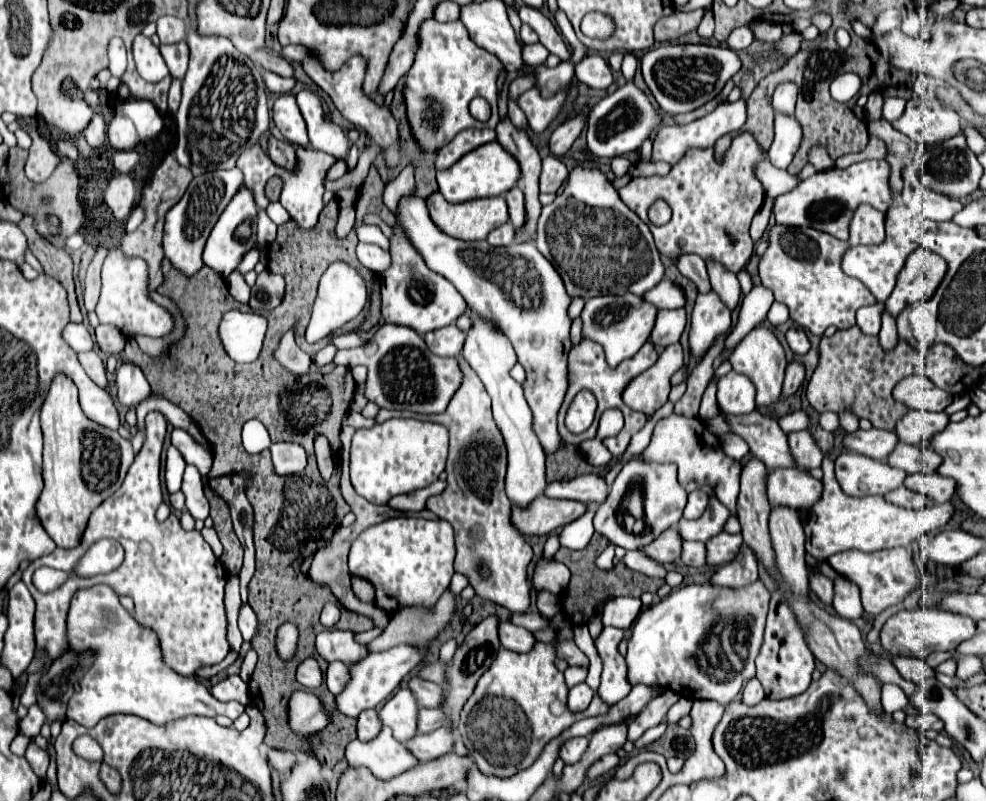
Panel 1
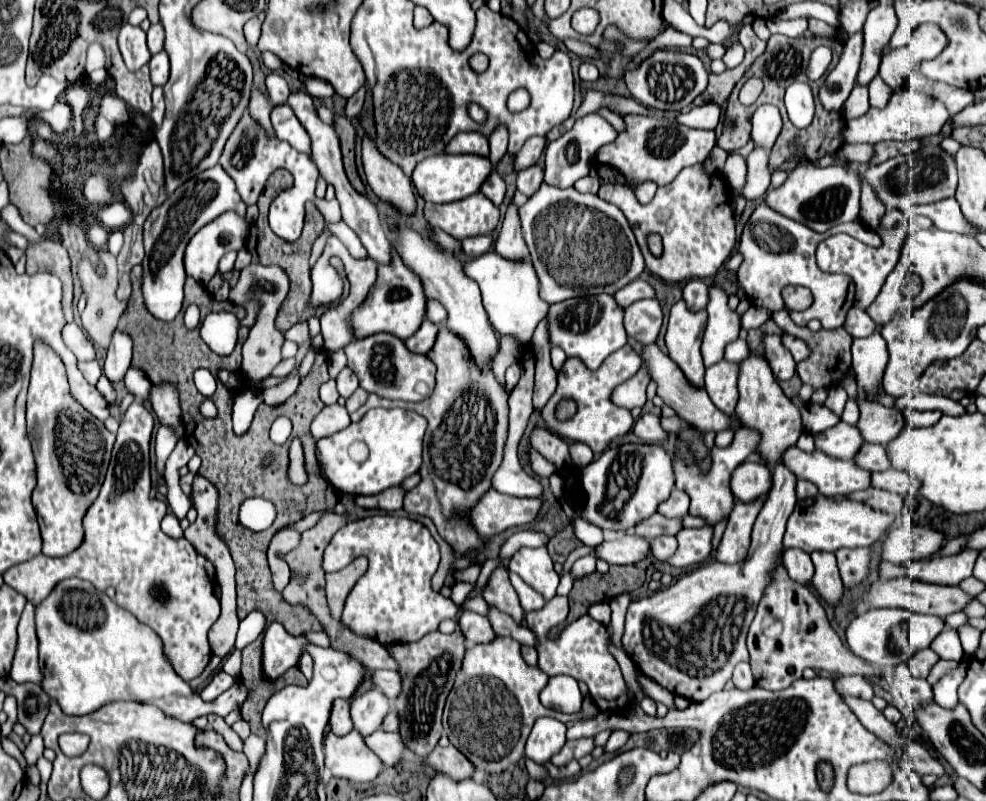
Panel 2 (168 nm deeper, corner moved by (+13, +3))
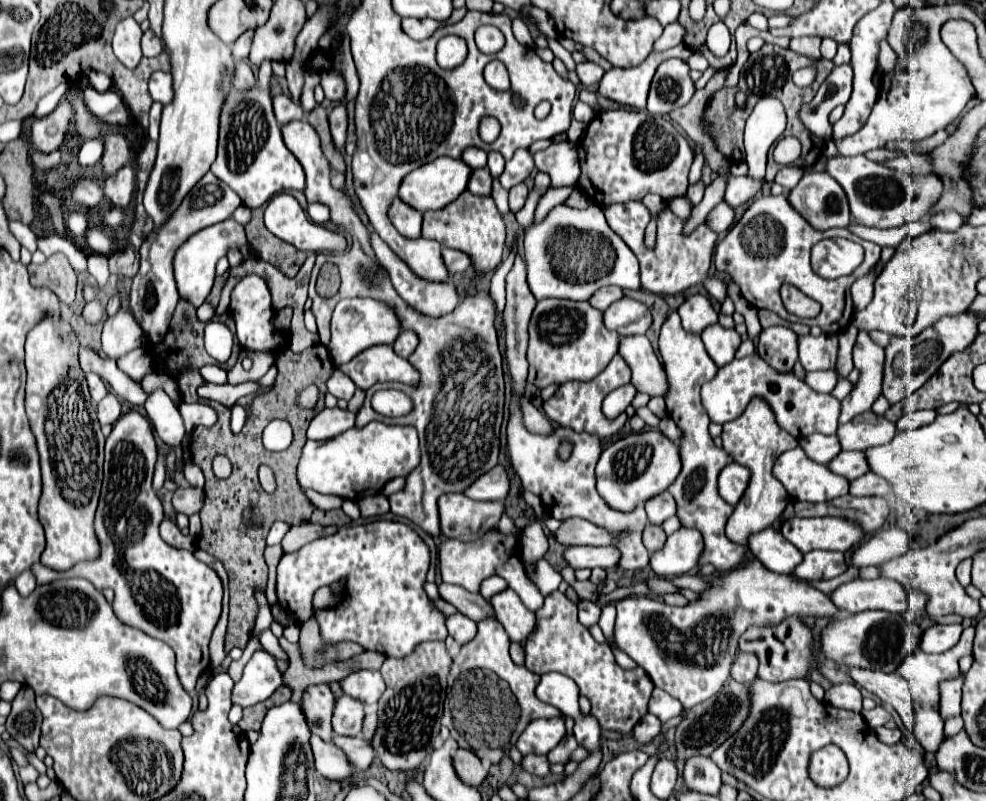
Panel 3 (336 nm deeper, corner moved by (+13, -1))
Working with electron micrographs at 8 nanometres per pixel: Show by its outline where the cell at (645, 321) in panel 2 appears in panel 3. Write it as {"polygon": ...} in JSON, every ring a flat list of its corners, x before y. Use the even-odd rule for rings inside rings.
{"polygon":[[623,298,603,310,603,324,609,330,615,330,619,336,645,334,651,326,651,312,643,302]]}

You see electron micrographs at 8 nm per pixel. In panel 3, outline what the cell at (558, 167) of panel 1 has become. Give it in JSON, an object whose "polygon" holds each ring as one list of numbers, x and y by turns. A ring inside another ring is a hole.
{"polygon":[[517,184,515,188,509,190,509,208,513,214,519,212,519,208,523,208,525,200,527,200,527,186,525,184]]}

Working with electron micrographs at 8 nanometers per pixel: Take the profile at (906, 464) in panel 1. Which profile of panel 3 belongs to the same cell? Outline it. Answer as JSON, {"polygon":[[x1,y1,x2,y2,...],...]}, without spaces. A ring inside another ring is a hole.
{"polygon":[[839,452,839,456,835,456,835,460,831,460,831,464,827,464,827,466,831,468,831,472,835,472,847,480,855,480,855,478,863,476,865,472,869,472,863,452]]}

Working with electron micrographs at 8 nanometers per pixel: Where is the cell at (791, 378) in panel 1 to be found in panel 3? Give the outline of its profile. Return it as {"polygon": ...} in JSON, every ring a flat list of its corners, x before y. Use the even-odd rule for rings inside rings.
{"polygon":[[787,326,763,328,757,342,757,354,775,370,791,372,797,362,797,338,799,336]]}

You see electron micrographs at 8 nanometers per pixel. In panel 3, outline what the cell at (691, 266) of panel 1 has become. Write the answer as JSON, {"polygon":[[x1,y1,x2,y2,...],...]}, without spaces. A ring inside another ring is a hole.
{"polygon":[[695,294,681,304,679,316,683,320,683,328,693,332,693,334,701,334,707,326,711,326,719,320,719,316,713,310,709,298,701,296,701,294]]}

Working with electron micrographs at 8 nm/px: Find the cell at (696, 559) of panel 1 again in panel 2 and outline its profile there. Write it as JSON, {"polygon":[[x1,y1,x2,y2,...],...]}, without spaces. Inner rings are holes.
{"polygon":[[659,536,655,540,651,540,651,554,657,560,669,560,675,554,677,548,677,540,673,536]]}

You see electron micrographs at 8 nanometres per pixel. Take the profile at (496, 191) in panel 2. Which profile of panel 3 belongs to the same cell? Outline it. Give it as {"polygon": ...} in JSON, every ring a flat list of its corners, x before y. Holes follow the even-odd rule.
{"polygon":[[475,168,469,176,469,184,467,190,479,196,489,196,491,194,491,174,487,172,487,168]]}

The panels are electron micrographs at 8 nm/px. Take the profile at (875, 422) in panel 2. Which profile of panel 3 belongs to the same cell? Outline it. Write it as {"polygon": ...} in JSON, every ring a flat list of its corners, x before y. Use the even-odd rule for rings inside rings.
{"polygon":[[863,412,849,420,847,424,839,424,835,436,843,450,867,450,873,446,887,444,897,434,897,426,883,416]]}

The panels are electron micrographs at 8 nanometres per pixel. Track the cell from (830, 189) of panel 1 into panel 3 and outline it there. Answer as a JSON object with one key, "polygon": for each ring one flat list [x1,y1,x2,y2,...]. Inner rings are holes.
{"polygon":[[827,172,805,174,789,196,793,208,817,230,847,226,851,222,847,196]]}

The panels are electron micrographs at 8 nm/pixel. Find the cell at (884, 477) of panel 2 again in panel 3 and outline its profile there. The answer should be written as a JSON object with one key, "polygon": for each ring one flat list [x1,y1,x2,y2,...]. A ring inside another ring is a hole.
{"polygon":[[867,472,851,480,851,488,849,488,851,496,885,496,889,492,891,492,889,484,883,478,875,476,873,472]]}

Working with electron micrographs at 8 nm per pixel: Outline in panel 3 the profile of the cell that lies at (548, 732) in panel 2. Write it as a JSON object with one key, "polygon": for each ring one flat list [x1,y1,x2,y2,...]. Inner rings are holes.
{"polygon":[[539,718,531,720,531,724,523,730,515,746,521,754,547,754,561,742,563,736,565,736,563,718]]}

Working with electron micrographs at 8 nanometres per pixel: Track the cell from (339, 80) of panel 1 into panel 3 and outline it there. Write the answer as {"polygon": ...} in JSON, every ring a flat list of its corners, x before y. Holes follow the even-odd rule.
{"polygon":[[399,198,393,200,393,204,389,208,389,218,391,218,393,226,399,230,399,234,403,234,405,238,415,240,415,238,421,236,421,220,423,220,423,214,417,212,415,208,407,206]]}

